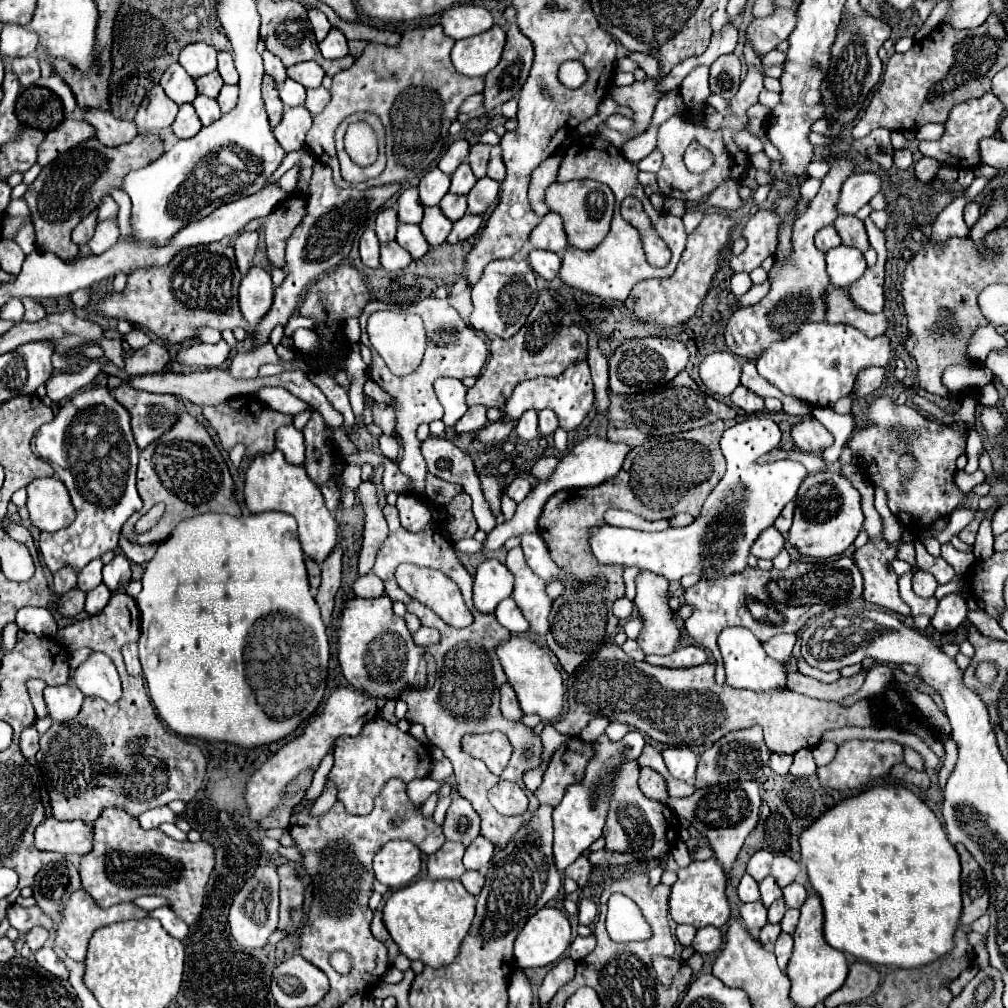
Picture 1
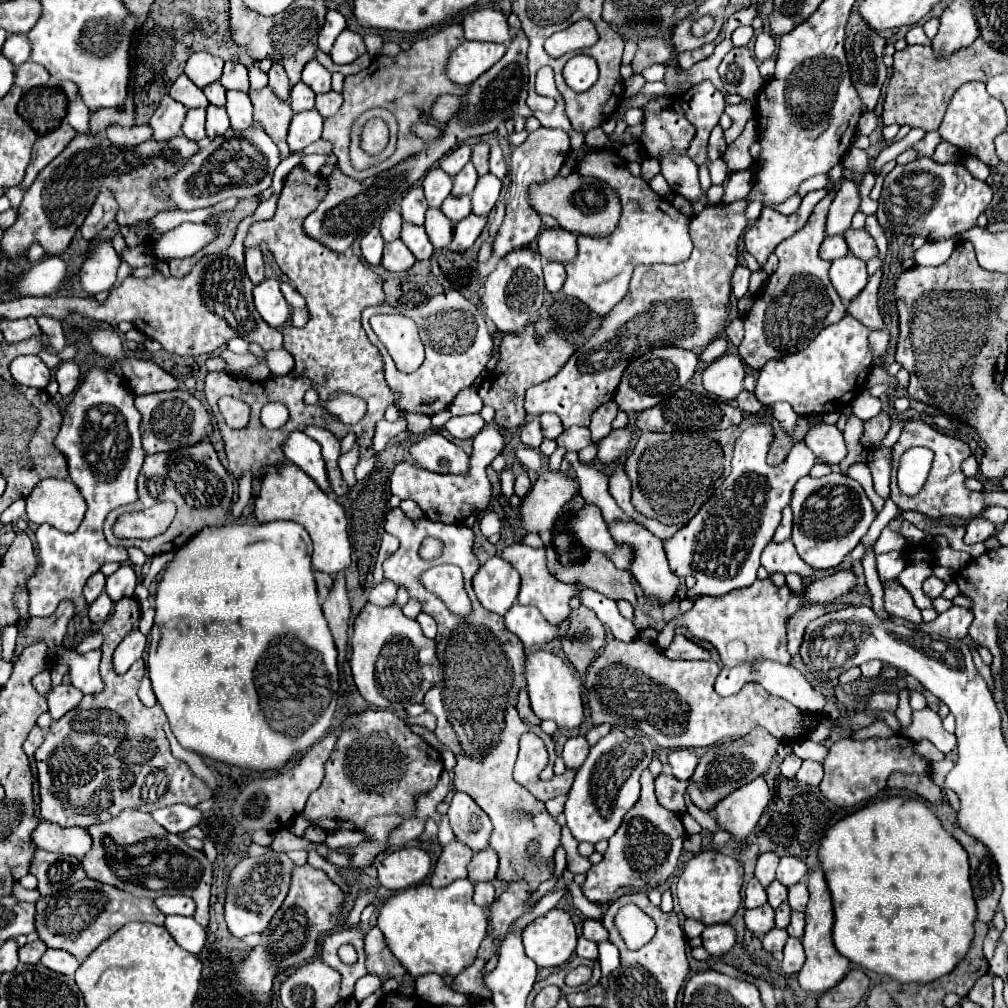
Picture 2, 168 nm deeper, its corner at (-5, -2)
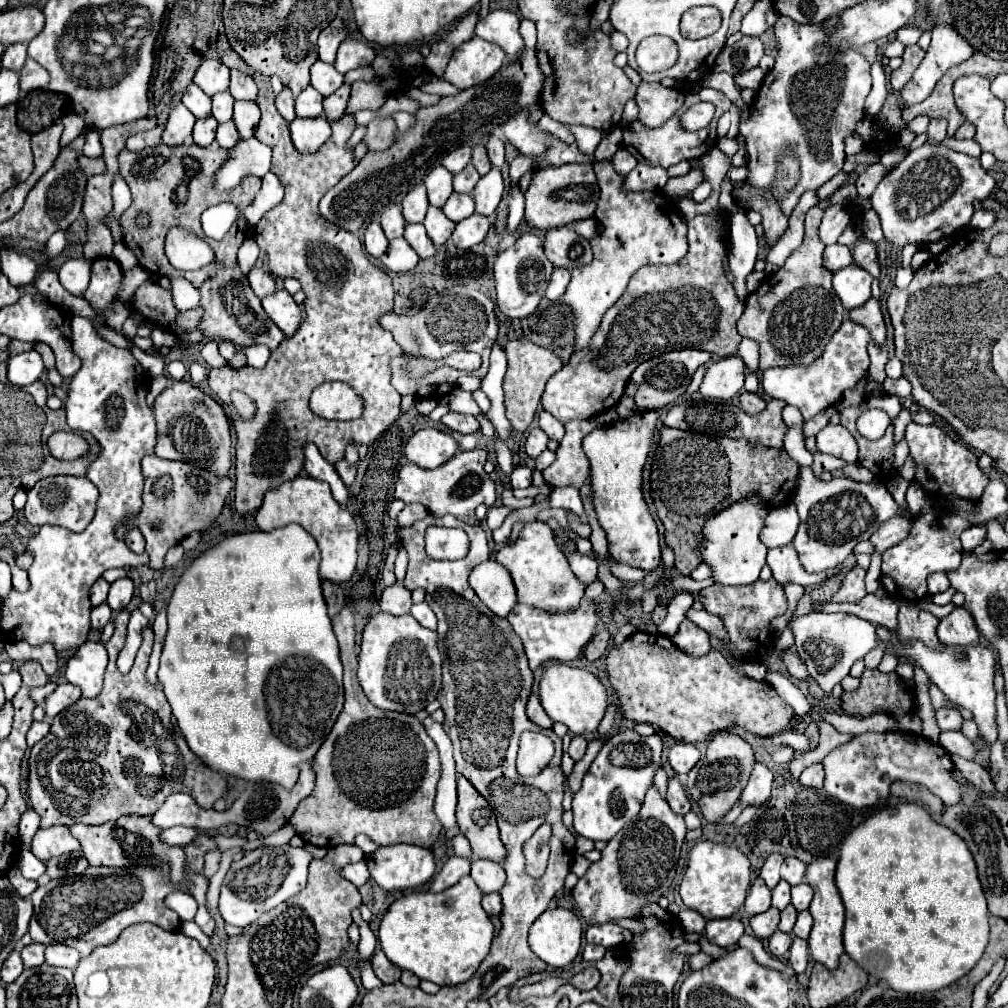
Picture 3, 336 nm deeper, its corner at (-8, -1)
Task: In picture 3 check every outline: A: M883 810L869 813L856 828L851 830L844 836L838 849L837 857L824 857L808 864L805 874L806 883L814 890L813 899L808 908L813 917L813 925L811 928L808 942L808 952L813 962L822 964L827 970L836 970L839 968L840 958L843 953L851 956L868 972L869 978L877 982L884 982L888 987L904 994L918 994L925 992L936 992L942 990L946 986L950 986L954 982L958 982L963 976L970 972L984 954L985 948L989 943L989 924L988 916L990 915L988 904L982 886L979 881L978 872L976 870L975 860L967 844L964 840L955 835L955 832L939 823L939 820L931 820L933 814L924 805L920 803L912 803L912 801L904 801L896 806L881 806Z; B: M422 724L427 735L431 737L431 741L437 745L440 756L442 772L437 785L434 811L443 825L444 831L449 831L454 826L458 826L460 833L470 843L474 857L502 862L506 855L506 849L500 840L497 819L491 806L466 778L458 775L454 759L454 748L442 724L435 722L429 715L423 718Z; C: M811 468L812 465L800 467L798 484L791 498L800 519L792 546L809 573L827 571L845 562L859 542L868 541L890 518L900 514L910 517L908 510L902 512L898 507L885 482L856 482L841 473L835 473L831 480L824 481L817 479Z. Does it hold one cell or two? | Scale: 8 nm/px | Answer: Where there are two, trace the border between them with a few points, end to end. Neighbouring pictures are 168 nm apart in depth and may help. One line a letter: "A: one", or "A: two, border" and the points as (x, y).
A: two, border (837, 857), (834, 880), (844, 908), (841, 936), (845, 952)
B: two, border (458, 775), (456, 784), (457, 801), (455, 805), (456, 825)
C: one

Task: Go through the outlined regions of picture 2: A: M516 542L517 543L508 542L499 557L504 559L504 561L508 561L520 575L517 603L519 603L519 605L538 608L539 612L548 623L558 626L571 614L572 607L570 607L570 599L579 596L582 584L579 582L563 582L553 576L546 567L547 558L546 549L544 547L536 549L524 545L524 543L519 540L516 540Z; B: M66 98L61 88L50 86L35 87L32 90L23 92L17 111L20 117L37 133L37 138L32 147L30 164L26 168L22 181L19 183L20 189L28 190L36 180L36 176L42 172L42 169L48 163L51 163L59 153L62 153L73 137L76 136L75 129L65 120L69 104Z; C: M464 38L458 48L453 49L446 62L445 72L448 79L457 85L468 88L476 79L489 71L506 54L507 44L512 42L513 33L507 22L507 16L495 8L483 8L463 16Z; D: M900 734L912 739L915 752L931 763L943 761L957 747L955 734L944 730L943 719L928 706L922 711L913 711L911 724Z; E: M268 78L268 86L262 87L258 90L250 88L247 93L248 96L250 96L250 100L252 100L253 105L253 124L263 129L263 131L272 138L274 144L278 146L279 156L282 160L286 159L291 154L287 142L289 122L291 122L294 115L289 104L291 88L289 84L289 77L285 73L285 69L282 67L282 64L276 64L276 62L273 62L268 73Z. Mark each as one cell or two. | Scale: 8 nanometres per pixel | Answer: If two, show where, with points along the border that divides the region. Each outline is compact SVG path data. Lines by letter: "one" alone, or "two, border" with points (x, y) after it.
A: one
B: two, border (65, 120), (55, 128), (37, 136)
C: two, border (465, 40), (491, 41), (502, 43), (506, 46)
D: two, border (915, 742), (927, 739), (946, 754)
E: two, border (267, 87), (281, 100), (288, 102)

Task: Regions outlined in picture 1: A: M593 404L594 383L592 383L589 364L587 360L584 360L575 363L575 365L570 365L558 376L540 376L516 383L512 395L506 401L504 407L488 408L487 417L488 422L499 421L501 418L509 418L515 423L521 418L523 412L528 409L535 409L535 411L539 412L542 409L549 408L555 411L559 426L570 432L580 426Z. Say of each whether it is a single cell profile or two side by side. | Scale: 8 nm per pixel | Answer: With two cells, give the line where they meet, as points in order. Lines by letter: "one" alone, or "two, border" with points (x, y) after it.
A: one

